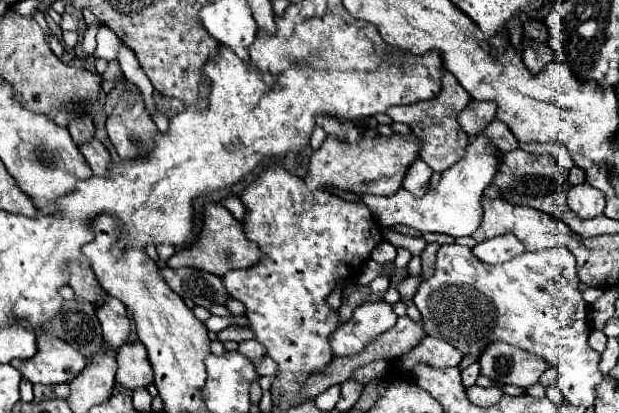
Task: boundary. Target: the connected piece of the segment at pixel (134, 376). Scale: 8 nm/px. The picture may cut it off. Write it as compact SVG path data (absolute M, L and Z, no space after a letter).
M140 341L124 345L124 349L118 349L118 371L116 371L116 381L126 387L126 389L138 389L138 387L148 387L154 381L146 347Z

